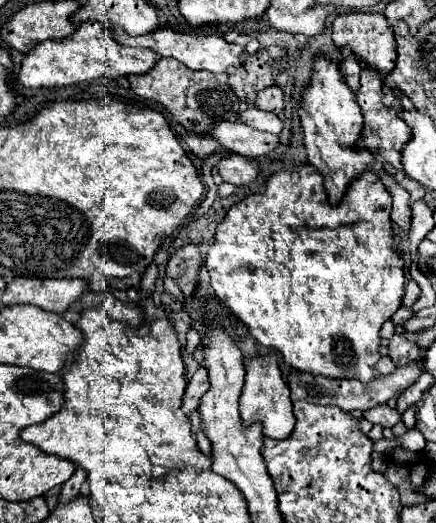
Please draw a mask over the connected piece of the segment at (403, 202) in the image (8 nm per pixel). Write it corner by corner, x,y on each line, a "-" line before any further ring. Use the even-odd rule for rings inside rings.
380,172
380,178
382,182
386,184
386,188
390,190
390,194
394,196
394,206
392,206
392,222
396,222
400,228
410,228
410,216
412,216
412,210
408,206
408,192
388,174

